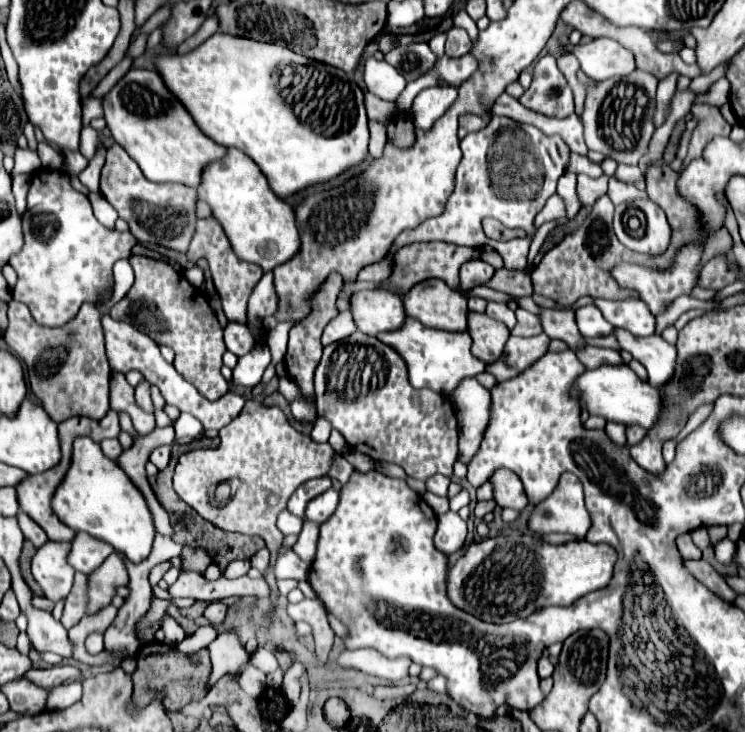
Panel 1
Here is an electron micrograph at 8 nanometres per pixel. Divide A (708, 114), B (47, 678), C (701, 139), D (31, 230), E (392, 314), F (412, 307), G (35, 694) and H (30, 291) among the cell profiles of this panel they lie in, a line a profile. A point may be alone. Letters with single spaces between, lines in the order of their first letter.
A C
B
D H
E
F
G

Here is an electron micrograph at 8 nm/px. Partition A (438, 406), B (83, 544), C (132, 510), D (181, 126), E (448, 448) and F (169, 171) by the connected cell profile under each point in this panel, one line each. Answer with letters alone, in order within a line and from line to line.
A E
B
C
D F

